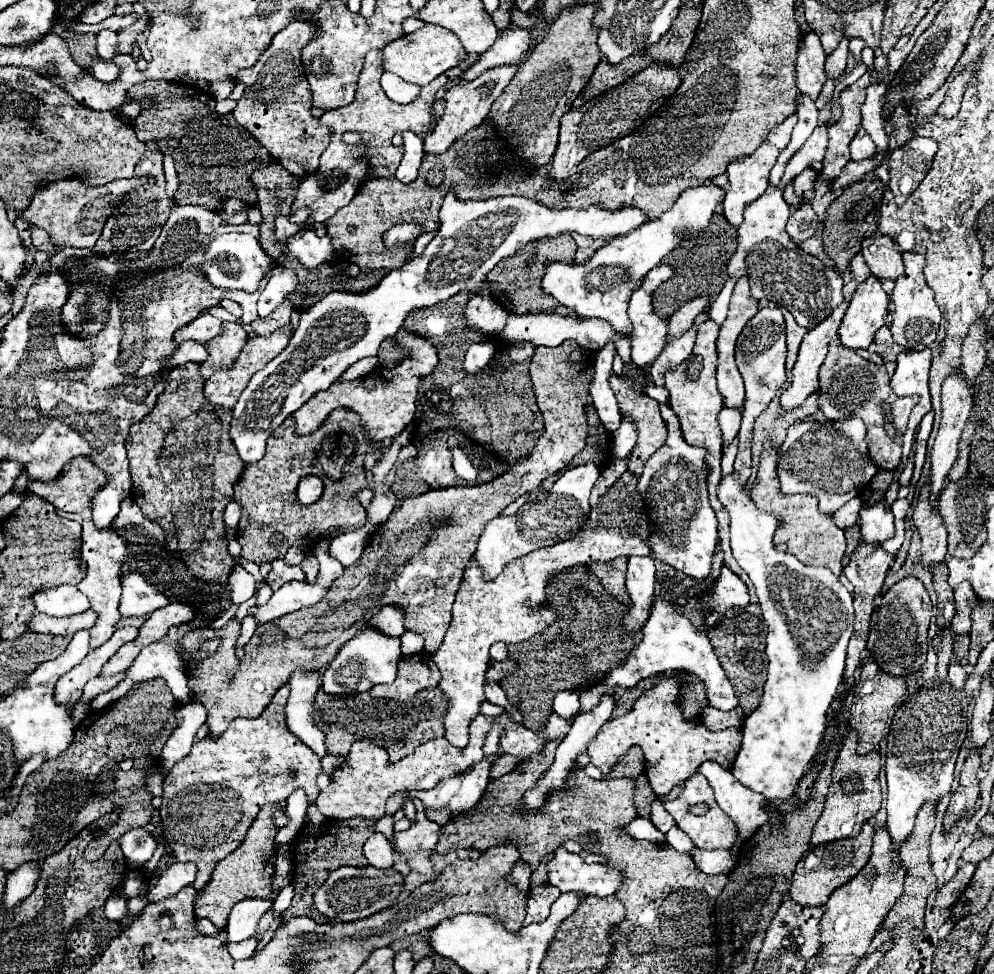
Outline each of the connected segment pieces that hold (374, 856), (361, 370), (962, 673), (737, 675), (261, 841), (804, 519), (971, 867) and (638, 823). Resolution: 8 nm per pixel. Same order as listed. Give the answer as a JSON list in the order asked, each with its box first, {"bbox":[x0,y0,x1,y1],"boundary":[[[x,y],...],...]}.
[{"bbox":[363,832,393,869],"boundary":[[[376,832],[364,844],[363,853],[368,863],[378,869],[387,869],[393,866],[393,848],[385,836]]]},{"bbox":[340,357,380,381],"boundary":[[[366,357],[366,359],[360,359],[360,361],[356,361],[352,367],[348,367],[340,379],[342,379],[342,381],[352,381],[352,379],[364,377],[364,375],[372,373],[378,365],[380,365],[380,363],[378,363],[378,359],[376,359],[376,357]]]},{"bbox":[948,661,968,689],"boundary":[[[954,661],[954,663],[950,665],[950,671],[948,671],[948,675],[950,675],[950,683],[952,683],[956,689],[964,687],[964,681],[966,681],[966,677],[968,677],[966,669],[962,669],[962,665],[960,665],[958,661]]]},{"bbox":[708,603,766,717],"boundary":[[[750,603],[746,607],[732,607],[726,611],[722,623],[718,627],[712,627],[708,633],[710,643],[714,647],[714,653],[718,661],[722,663],[722,669],[726,671],[726,677],[730,679],[736,697],[740,701],[740,707],[744,709],[744,717],[748,717],[762,699],[762,687],[766,683],[766,623],[760,611],[758,603]]]},{"bbox":[196,805,276,927],"boundary":[[[268,805],[264,807],[256,821],[252,823],[252,829],[248,829],[248,835],[244,843],[232,851],[224,861],[220,861],[212,873],[212,881],[204,891],[198,891],[196,897],[196,915],[210,919],[216,927],[226,927],[228,915],[232,911],[232,905],[246,897],[272,897],[272,869],[274,869],[274,837],[276,837],[276,827],[272,823],[272,811],[274,807]]]},{"bbox":[752,439,846,575],"boundary":[[[770,439],[764,441],[764,449],[760,455],[760,465],[758,465],[758,475],[754,479],[752,487],[752,499],[758,509],[766,513],[774,513],[778,519],[784,521],[784,525],[776,533],[776,543],[786,543],[788,551],[796,555],[804,565],[822,565],[828,567],[834,575],[842,575],[842,557],[846,553],[846,539],[844,531],[832,523],[832,517],[820,513],[818,509],[818,499],[814,495],[784,495],[780,491],[780,481],[778,481],[778,447],[772,445]]]},{"bbox":[936,863,978,909],"boundary":[[[966,863],[964,867],[960,867],[958,873],[954,875],[954,879],[948,881],[948,883],[938,891],[938,895],[936,895],[936,907],[946,907],[946,909],[950,909],[950,905],[954,905],[954,903],[960,899],[960,895],[964,893],[964,889],[968,887],[968,883],[972,881],[972,875],[974,875],[976,867],[978,867],[976,863]]]},{"bbox":[623,817,666,843],"boundary":[[[636,817],[632,823],[623,827],[623,831],[626,835],[630,835],[630,831],[634,833],[632,839],[638,839],[638,841],[652,841],[652,843],[664,843],[666,837],[664,833],[660,833],[652,823],[650,823],[649,818]]]}]

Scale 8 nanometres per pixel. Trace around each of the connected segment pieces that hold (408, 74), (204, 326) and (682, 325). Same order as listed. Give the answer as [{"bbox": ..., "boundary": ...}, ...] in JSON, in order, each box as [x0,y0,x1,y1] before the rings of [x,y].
[{"bbox":[382,25,466,85],"boundary":[[[424,25],[416,33],[404,35],[398,41],[386,45],[382,51],[384,51],[384,71],[396,73],[404,81],[416,83],[416,85],[428,85],[440,73],[460,65],[460,59],[466,57],[466,51],[464,51],[458,37],[438,25]]]},{"bbox":[174,313,222,345],"boundary":[[[202,313],[198,319],[194,319],[182,331],[176,331],[174,341],[182,343],[182,341],[192,339],[192,341],[198,341],[198,343],[206,345],[208,341],[214,339],[214,335],[220,335],[220,331],[222,331],[222,321],[208,315],[208,313]]]},{"bbox":[668,297,710,341],"boundary":[[[698,297],[688,301],[686,305],[682,305],[670,319],[668,319],[668,341],[678,339],[680,335],[684,335],[684,331],[688,331],[688,327],[692,327],[694,319],[710,305],[710,297]]]}]

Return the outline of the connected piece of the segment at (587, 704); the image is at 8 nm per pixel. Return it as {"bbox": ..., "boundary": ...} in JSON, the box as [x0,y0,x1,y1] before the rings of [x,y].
{"bbox":[580,685,616,711],"boundary":[[[596,685],[596,687],[592,687],[592,689],[586,691],[586,693],[582,695],[582,699],[580,699],[580,703],[582,703],[582,711],[588,711],[588,709],[596,707],[598,701],[600,701],[600,695],[602,695],[604,691],[606,691],[606,693],[616,693],[614,689],[604,687],[604,685]]]}

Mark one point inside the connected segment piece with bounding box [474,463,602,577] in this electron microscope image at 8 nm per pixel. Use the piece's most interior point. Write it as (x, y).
(552, 516)

